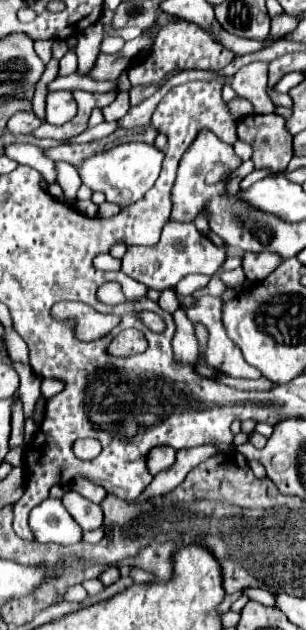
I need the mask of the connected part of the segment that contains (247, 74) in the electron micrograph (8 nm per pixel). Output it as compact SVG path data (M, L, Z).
M249 63L233 75L233 91L255 105L255 113L273 113L275 105L267 95L267 63Z

